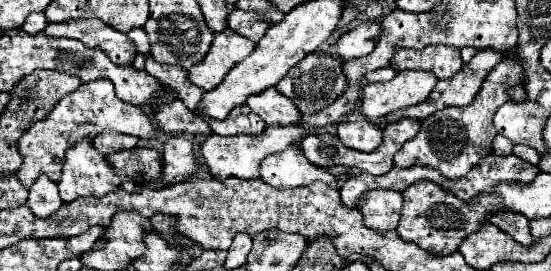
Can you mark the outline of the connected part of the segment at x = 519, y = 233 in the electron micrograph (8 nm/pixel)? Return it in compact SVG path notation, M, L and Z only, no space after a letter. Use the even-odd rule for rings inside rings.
M499 209L493 215L487 217L489 223L497 225L501 231L505 231L507 235L511 235L515 241L519 241L521 245L531 245L535 241L535 237L529 233L529 219L511 211L511 209Z

